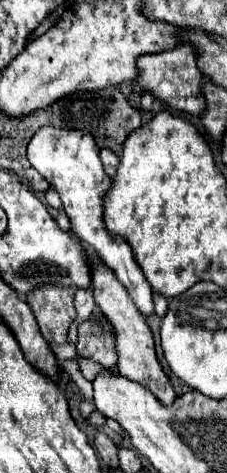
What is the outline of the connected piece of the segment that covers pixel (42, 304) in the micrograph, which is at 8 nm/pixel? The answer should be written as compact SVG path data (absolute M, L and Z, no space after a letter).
M44 285L26 295L26 301L32 307L38 327L48 343L68 341L68 329L76 321L74 293L76 287Z

